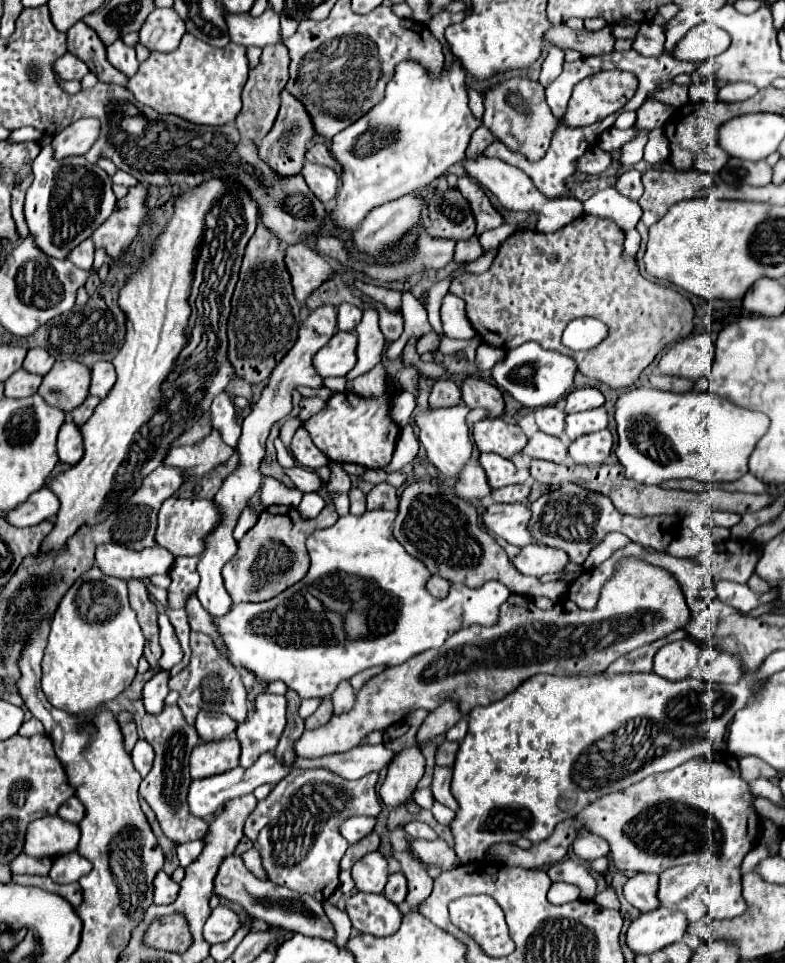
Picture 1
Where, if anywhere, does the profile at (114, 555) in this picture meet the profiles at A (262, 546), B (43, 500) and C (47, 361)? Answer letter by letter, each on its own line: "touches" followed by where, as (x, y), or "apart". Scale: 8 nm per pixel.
A: apart
B: apart
C: apart

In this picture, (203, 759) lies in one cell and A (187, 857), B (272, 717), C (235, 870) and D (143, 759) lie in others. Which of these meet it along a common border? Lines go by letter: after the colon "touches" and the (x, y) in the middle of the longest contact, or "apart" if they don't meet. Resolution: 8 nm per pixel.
A: apart
B: touches (239, 748)
C: apart
D: apart

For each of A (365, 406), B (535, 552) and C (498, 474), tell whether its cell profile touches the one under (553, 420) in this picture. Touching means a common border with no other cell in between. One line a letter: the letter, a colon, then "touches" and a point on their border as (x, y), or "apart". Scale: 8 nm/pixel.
A: apart
B: apart
C: apart

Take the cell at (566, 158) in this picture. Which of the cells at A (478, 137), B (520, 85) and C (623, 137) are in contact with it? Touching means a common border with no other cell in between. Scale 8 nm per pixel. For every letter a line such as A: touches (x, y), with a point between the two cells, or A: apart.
A: touches (489, 144)
B: touches (523, 154)
C: touches (602, 133)

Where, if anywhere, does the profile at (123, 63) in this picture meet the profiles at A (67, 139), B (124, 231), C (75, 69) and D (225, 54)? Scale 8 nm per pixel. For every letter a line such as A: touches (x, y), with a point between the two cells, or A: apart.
A: apart
B: apart
C: apart
D: touches (135, 72)

